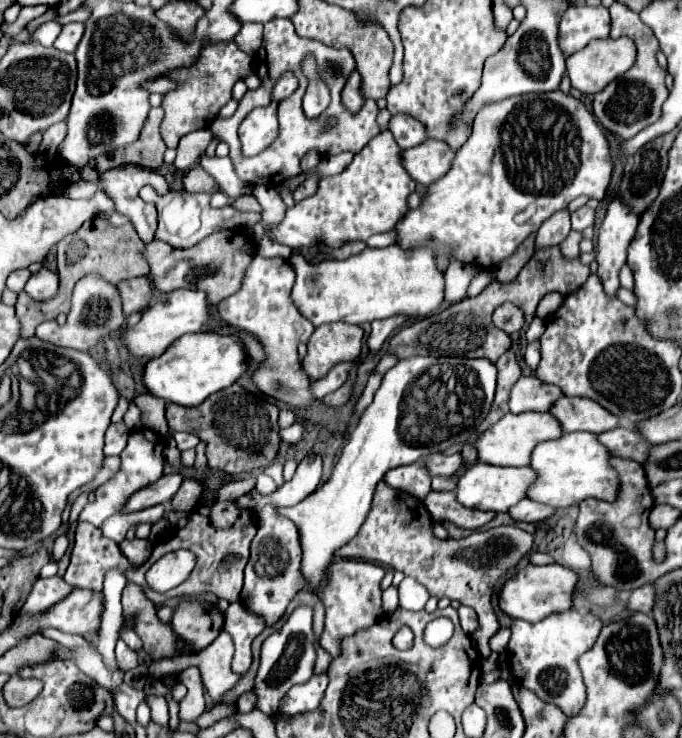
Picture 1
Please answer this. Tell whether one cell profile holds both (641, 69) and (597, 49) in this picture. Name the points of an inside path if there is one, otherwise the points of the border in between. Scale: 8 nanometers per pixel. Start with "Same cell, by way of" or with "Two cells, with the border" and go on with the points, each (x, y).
Two cells, with the border (591, 97), (606, 88), (614, 78), (621, 76), (626, 70), (629, 70), (636, 61), (636, 45), (632, 39), (628, 37), (618, 39), (609, 37)

